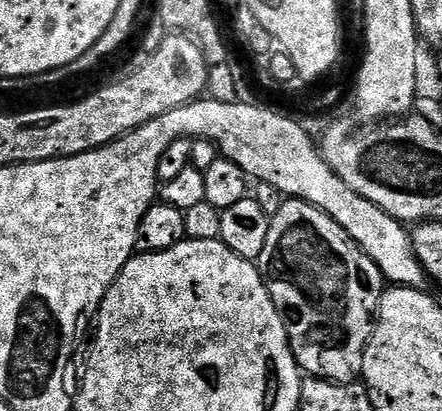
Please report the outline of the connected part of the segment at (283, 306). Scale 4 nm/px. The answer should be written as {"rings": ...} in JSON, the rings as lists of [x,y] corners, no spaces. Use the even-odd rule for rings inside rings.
{"rings":[[[299,199],[285,200],[281,210],[271,217],[270,235],[266,235],[266,247],[262,247],[259,264],[262,266],[267,280],[271,282],[272,298],[277,309],[284,316],[288,342],[292,348],[292,354],[296,356],[296,363],[301,370],[305,374],[320,377],[324,381],[337,381],[343,385],[355,382],[362,374],[362,359],[368,346],[368,340],[372,337],[372,327],[376,324],[376,314],[380,311],[380,300],[386,288],[386,282],[382,274],[380,274],[380,268],[361,251],[358,243],[354,243],[354,239],[350,239],[350,235],[346,235],[346,231],[342,227],[338,227],[338,223],[334,223],[334,219],[330,219],[330,215],[326,215],[318,207]]]}

